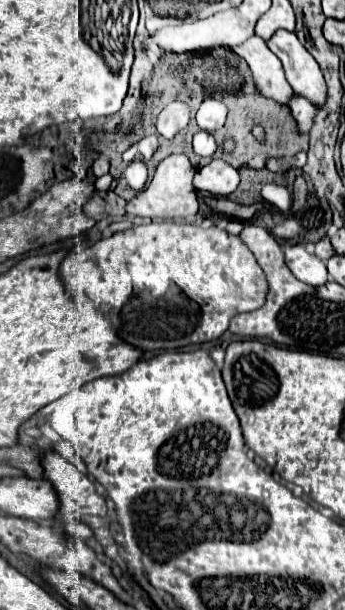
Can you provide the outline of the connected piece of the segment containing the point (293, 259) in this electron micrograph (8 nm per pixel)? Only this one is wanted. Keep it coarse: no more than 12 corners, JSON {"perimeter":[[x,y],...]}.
{"perimeter":[[288,245],[286,265],[302,283],[328,281],[324,261],[304,245]]}

